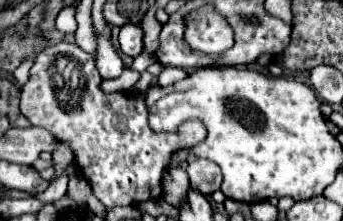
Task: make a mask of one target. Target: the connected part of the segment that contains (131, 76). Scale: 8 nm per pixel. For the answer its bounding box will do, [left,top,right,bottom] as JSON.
[101,68,141,92]

